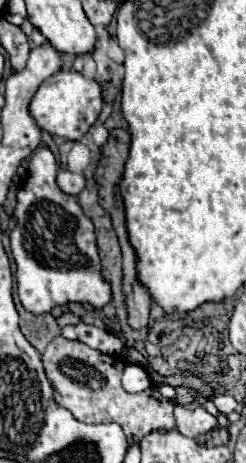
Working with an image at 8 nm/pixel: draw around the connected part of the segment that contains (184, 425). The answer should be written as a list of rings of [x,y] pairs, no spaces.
[[[195,391],[197,399],[189,405],[175,405],[175,423],[177,431],[189,439],[195,439],[201,447],[213,447],[213,445],[225,445],[225,433],[229,433],[227,427],[219,427],[213,431],[213,423],[217,419],[203,409],[205,397]]]

